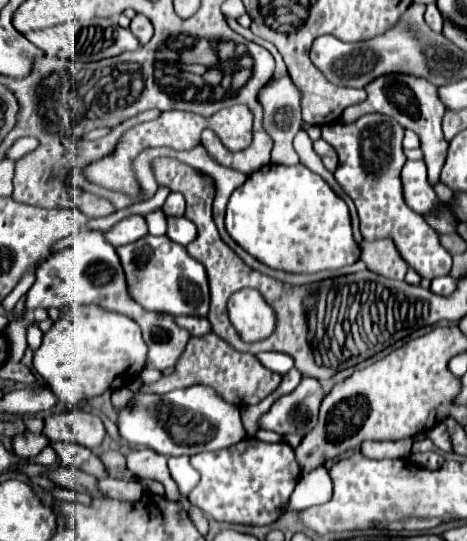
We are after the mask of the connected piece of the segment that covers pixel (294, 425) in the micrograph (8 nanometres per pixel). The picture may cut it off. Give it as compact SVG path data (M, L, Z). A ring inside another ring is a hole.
M303 377L293 393L277 399L269 413L261 415L259 429L275 431L279 435L297 433L303 437L313 429L313 423L317 423L317 411L323 397L319 381Z

